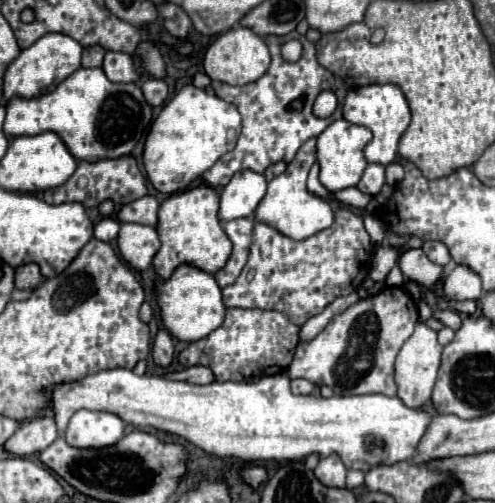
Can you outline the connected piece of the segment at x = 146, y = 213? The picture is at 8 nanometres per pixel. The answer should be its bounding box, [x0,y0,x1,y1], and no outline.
[118,195,160,227]

